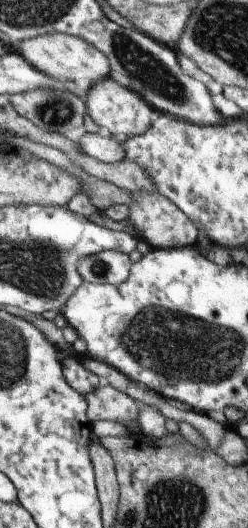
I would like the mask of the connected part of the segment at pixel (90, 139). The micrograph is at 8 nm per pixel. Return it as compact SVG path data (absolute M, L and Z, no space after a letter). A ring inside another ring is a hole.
M99 128L96 133L83 131L76 142L79 145L79 153L85 153L87 157L101 164L114 164L125 157L122 141L106 132L105 128Z

